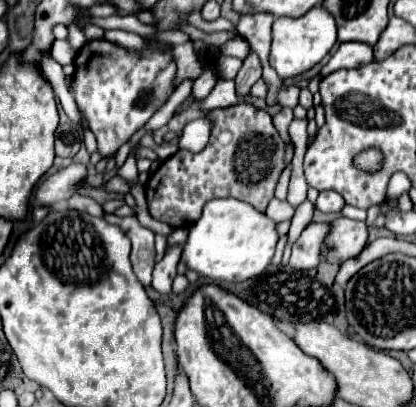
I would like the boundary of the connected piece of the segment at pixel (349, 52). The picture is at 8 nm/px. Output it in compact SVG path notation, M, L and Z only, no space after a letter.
M344 42L338 46L336 54L330 58L330 62L322 68L320 76L328 76L334 70L340 68L358 68L364 64L370 64L374 60L374 52L370 44L362 44L362 42Z

